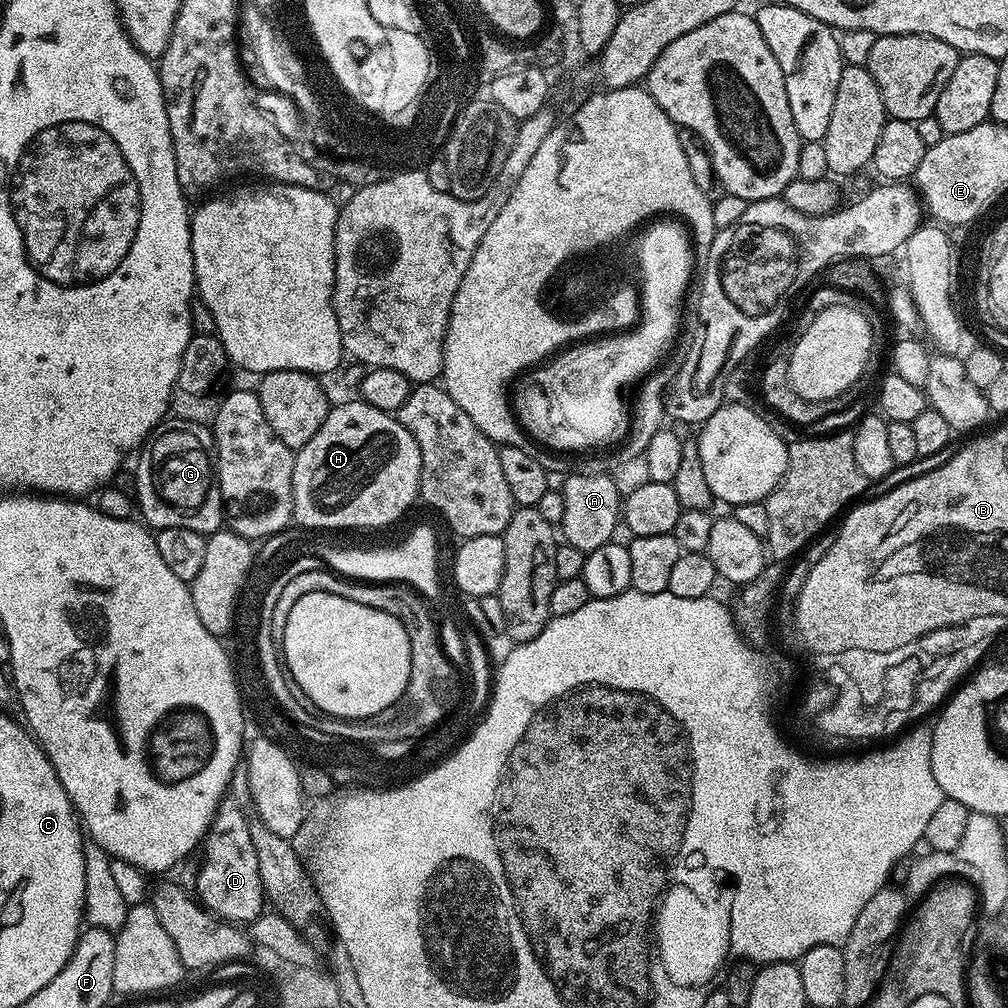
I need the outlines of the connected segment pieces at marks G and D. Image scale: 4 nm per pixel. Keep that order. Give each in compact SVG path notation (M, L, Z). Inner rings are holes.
M176 420L166 428L151 437L150 443L139 453L140 461L134 466L134 500L139 514L144 515L143 523L152 530L178 526L205 534L221 531L225 523L224 503L211 427L204 425L203 428L192 420Z
M231 798L225 799L216 810L202 845L204 861L196 872L195 895L213 916L237 926L248 926L266 912L262 878L250 831L242 810Z

